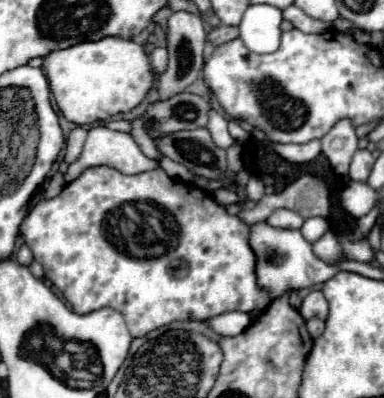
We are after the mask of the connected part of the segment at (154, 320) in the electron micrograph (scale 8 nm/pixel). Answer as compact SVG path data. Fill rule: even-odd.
M88 167L76 181L66 185L58 197L36 203L32 207L32 211L28 213L28 217L24 219L20 233L26 241L26 245L30 247L34 259L44 267L46 279L50 279L54 283L54 287L58 287L64 293L66 301L72 305L72 309L76 313L90 313L90 311L96 311L102 307L112 307L124 315L124 321L126 321L132 337L144 337L146 333L160 329L164 325L170 325L174 321L206 321L206 319L222 315L226 311L250 313L254 309L266 309L266 305L270 301L266 289L258 287L258 281L256 281L256 255L252 253L252 247L248 243L250 225L244 223L242 219L238 219L236 215L230 215L226 211L226 207L218 205L210 193L206 193L206 191L200 193L200 187L196 187L192 183L180 183L180 181L170 179L164 169L154 169L148 173L138 173L138 175L130 177L112 167Z

